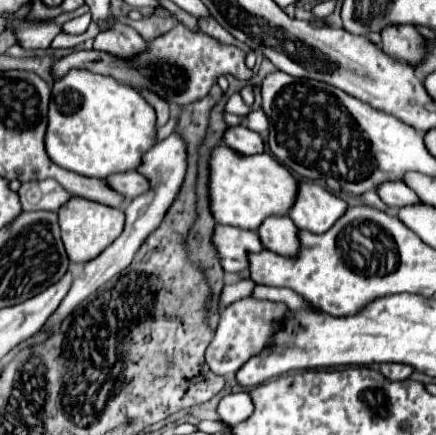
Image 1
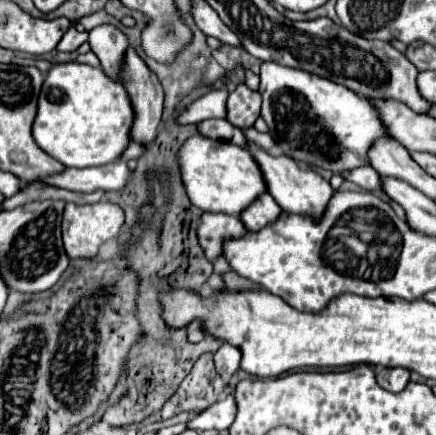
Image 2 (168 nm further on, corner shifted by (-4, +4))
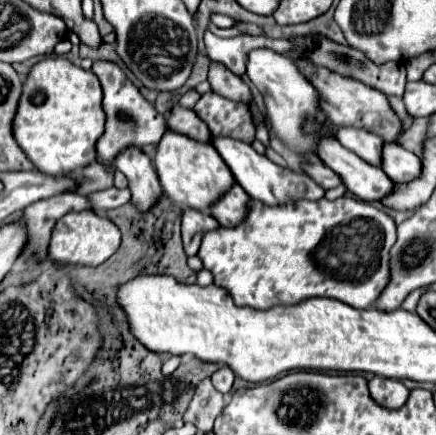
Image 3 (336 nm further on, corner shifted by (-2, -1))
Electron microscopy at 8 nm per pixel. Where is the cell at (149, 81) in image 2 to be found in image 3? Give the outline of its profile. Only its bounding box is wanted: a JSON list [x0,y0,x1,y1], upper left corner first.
[115,143,161,209]

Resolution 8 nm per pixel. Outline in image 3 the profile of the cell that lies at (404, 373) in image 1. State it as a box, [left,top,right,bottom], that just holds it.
[369,377,409,409]

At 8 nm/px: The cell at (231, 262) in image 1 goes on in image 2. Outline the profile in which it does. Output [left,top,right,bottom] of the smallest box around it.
[197,212,247,260]

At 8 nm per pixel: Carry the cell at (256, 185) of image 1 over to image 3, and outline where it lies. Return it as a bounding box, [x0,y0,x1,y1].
[155,131,235,211]

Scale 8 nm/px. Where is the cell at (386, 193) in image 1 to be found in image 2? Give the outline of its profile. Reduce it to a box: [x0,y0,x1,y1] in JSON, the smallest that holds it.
[341,166,381,190]

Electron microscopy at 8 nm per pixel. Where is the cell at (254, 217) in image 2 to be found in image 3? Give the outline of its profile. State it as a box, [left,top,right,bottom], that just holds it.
[211,185,251,227]

